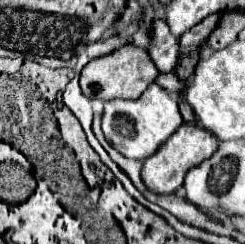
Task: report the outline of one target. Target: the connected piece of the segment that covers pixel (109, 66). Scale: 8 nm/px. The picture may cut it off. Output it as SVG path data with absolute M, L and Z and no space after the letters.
M121 46L115 52L103 56L103 58L97 58L95 62L89 62L81 72L79 84L81 84L83 94L89 98L137 100L143 94L143 90L155 82L157 76L159 76L159 70L155 68L147 50L137 48L137 46Z

